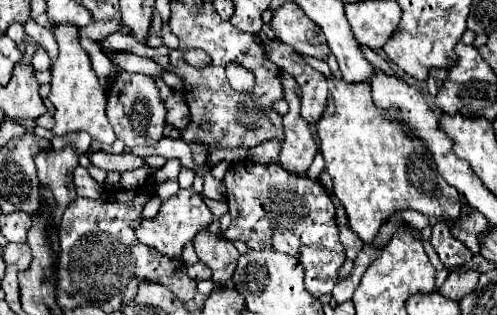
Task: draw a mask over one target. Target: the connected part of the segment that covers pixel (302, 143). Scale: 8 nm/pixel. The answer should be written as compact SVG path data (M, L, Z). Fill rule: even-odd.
M285 91L285 101L289 103L289 113L283 117L285 143L282 143L279 161L287 171L303 175L317 155L317 143L309 123L301 119L301 99L293 91Z

